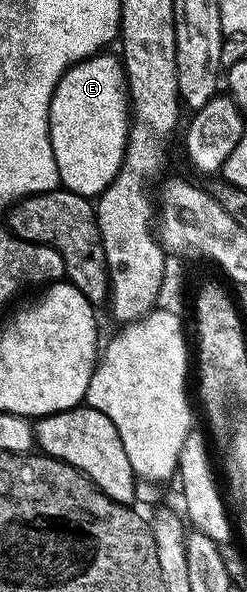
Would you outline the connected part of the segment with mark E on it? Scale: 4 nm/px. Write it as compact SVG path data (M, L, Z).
M102 52L78 66L72 66L63 76L63 80L59 80L59 88L55 88L49 113L51 148L55 152L55 164L59 164L61 186L90 200L96 200L105 194L119 176L121 165L125 162L130 129L131 104L127 99L127 79L122 59L112 58L109 52Z

